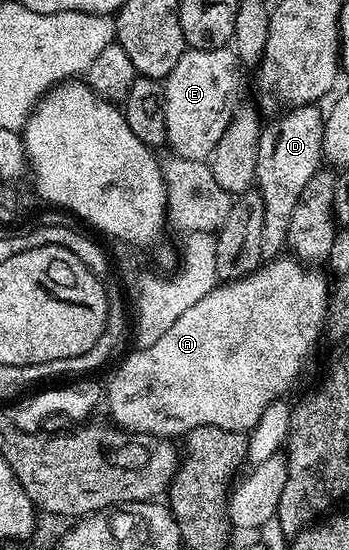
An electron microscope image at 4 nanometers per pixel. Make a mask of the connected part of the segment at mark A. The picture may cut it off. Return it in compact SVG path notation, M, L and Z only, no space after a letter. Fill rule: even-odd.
M271 257L266 260L256 271L253 271L241 277L230 281L223 281L216 285L197 305L189 305L177 321L173 321L173 326L166 331L158 341L153 341L153 345L140 347L132 350L132 355L120 365L115 371L115 376L111 379L111 388L105 391L105 408L111 416L110 422L116 427L123 427L127 431L136 431L146 435L158 435L161 439L170 437L186 436L187 432L204 427L205 425L217 425L221 429L230 431L250 432L252 427L257 425L263 410L273 402L282 400L283 395L295 383L295 378L303 371L303 366L307 363L307 358L315 351L315 342L319 335L324 334L325 324L327 322L327 304L329 302L329 283L327 287L328 276L319 271L314 271L314 266L304 265L298 258L281 259L283 257Z

